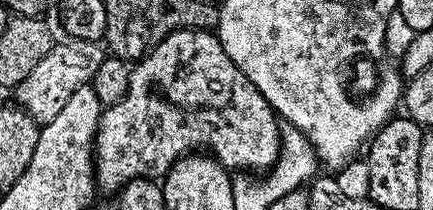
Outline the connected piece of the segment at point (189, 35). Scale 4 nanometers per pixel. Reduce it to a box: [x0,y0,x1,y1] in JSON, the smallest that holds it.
[94,28,282,194]

